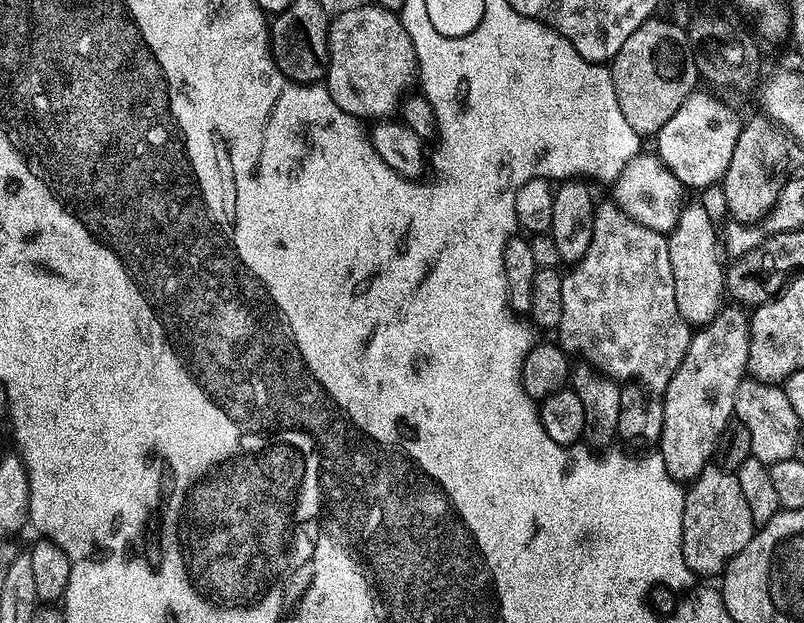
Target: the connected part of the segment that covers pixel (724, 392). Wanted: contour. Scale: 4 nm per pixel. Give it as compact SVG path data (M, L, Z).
M732 307L736 308L721 308L712 321L693 331L682 366L662 393L664 425L658 451L668 473L681 482L695 480L707 464L713 463L722 430L733 423L738 386L748 372L750 316L743 307Z

